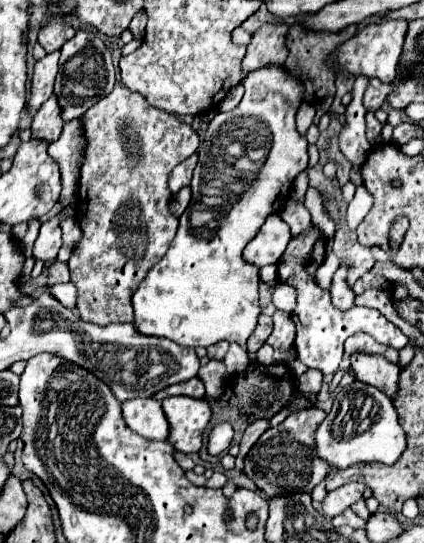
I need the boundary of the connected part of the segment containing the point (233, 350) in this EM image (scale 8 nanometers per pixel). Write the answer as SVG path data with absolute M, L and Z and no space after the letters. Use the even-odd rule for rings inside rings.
M231 343L231 347L229 347L229 351L227 351L223 363L225 363L225 367L227 367L227 373L231 373L231 375L243 373L243 371L247 369L247 365L249 365L247 351L245 351L241 345Z

